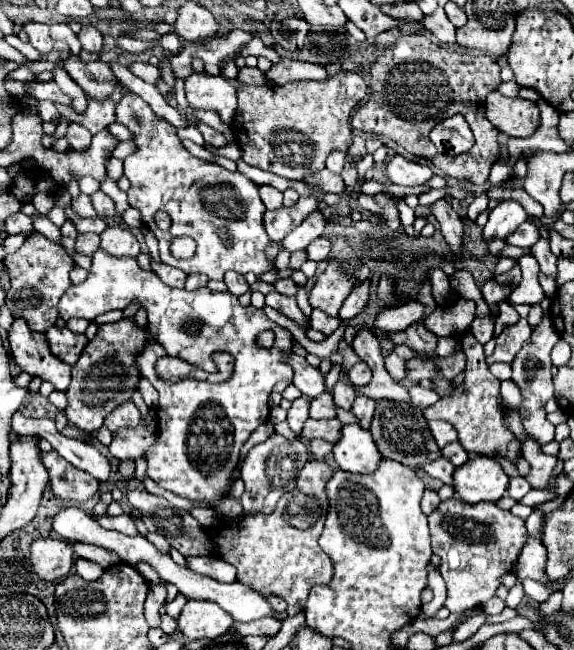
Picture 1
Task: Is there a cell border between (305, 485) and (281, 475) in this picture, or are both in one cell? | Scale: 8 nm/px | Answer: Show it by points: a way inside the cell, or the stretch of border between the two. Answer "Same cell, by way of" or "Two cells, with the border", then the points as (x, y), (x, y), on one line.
Two cells, with the border (244, 513), (271, 514), (275, 510), (280, 498), (286, 492), (292, 491), (295, 488), (300, 470), (304, 468), (306, 462), (309, 462), (310, 458)

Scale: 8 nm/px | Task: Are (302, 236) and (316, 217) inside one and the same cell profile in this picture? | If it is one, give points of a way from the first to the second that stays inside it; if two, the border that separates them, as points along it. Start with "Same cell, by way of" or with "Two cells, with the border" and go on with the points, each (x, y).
Same cell, by way of (316, 231)

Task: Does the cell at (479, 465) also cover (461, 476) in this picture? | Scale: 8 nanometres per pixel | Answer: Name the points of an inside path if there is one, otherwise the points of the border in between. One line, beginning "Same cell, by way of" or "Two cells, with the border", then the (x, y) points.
Same cell, by way of (462, 475)

